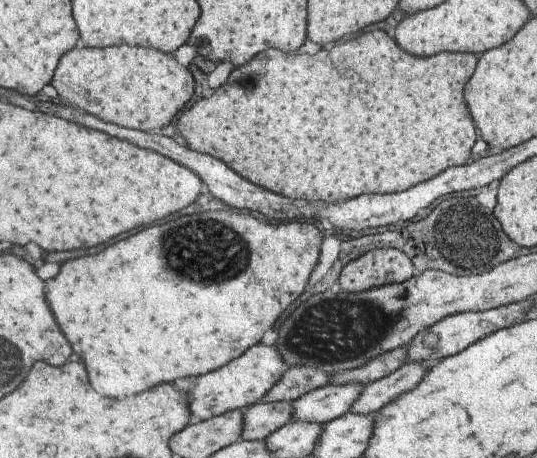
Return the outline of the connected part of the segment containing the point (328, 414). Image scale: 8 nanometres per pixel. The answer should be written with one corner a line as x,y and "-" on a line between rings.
359,384
321,386
290,402
293,421
326,424
349,413
353,402
363,389

